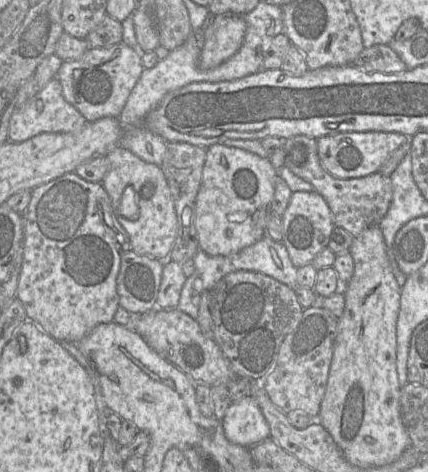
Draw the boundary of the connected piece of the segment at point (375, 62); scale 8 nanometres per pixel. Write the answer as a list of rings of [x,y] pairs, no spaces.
[[[384,44],[364,48],[352,65],[367,72],[384,74],[400,73],[407,70],[399,56],[388,45]]]

